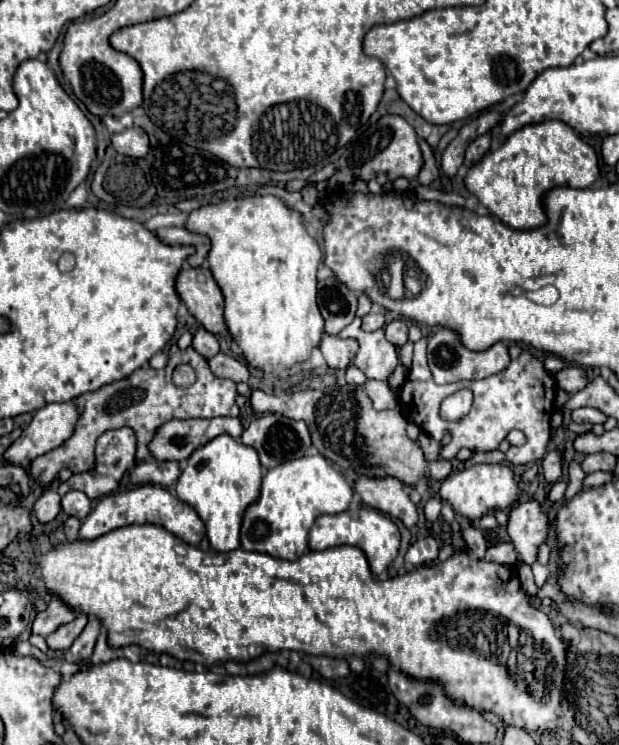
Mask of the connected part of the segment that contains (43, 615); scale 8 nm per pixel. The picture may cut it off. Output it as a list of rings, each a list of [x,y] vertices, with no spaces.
[[[53,597],[47,605],[45,611],[39,611],[35,621],[33,621],[33,633],[35,635],[43,635],[47,637],[49,633],[53,633],[57,627],[71,623],[75,619],[75,611],[67,609],[67,605],[63,605],[63,601],[59,601],[59,597]]]

